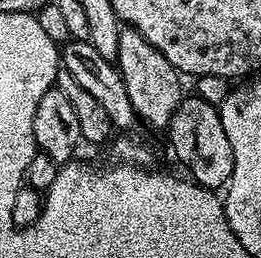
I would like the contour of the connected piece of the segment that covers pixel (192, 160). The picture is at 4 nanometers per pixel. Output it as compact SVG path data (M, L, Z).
M195 96L181 97L174 116L168 122L166 133L173 156L188 169L187 177L197 186L220 188L227 183L234 168L234 152L230 152L230 140L226 140L217 107Z

